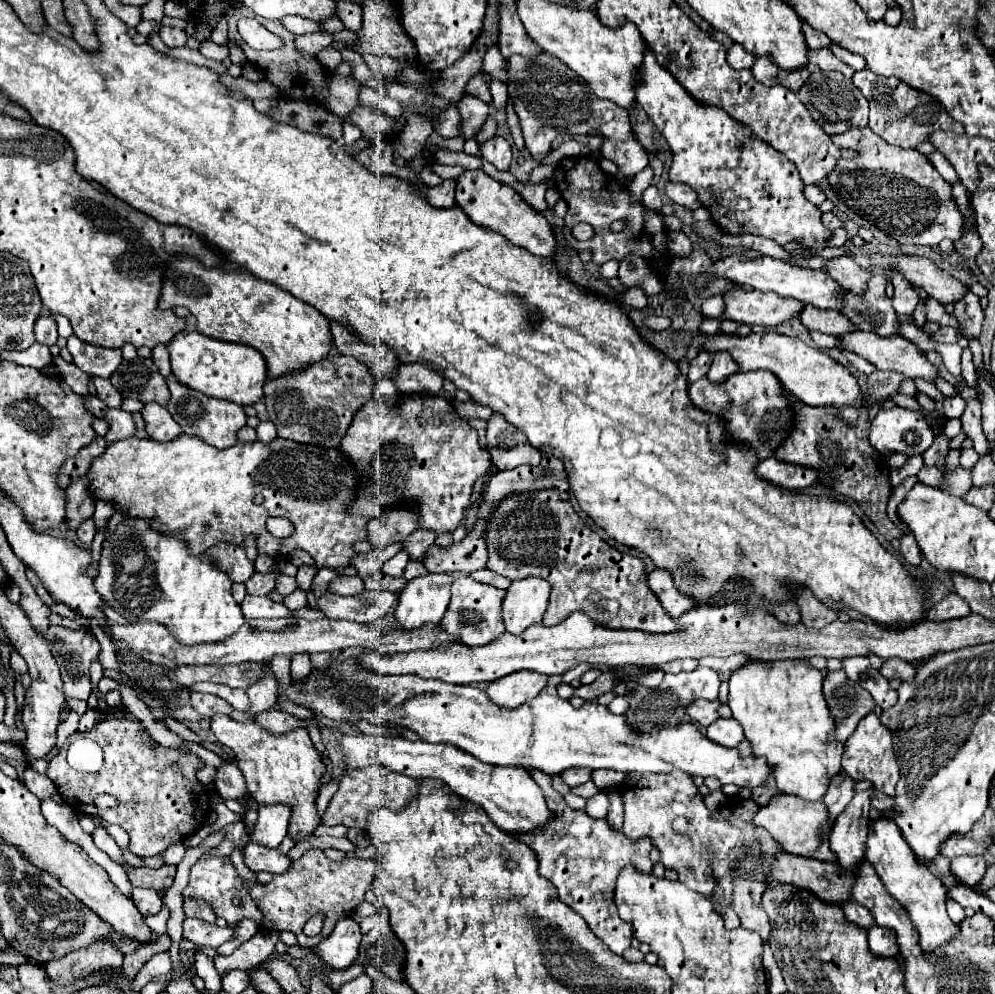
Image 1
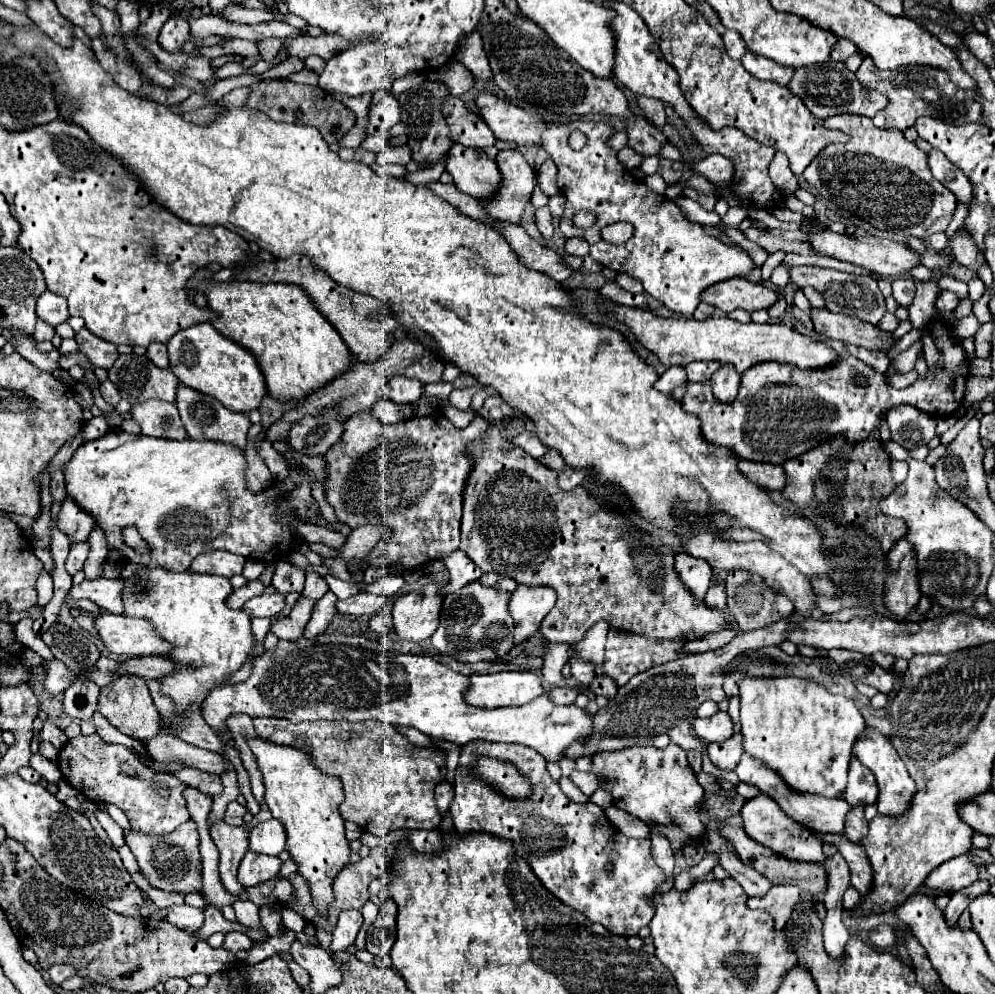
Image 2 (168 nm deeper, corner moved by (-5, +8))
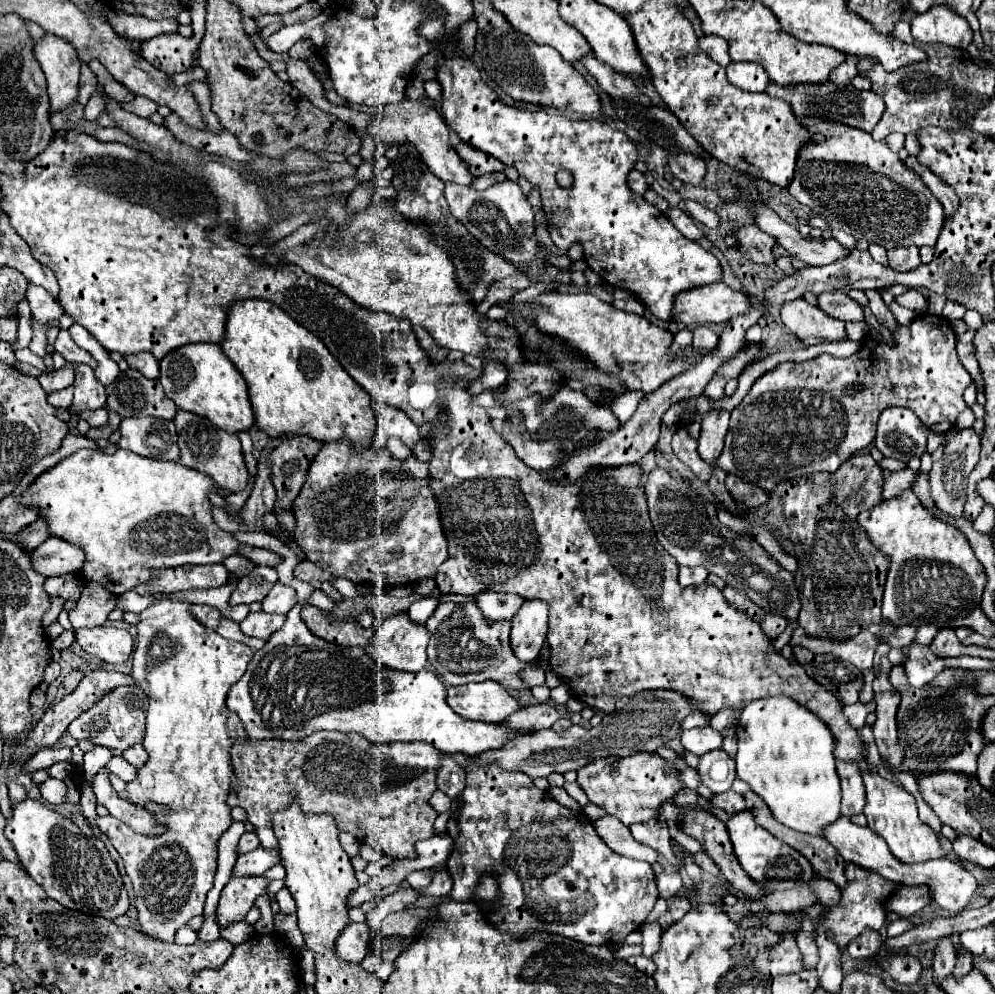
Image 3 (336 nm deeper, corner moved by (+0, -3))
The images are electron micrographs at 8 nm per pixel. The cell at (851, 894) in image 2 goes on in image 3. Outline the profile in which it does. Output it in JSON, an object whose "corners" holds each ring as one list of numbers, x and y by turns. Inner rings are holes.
{"corners":[[814,879,814,889,818,893,818,899,824,907,828,905,838,905,840,903,840,887,834,881,826,881,826,879]]}

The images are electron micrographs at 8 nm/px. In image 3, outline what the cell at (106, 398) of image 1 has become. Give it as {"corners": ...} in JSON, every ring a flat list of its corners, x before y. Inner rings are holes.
{"corners":[[96,409,96,411,88,411,82,413,82,419,86,419,90,423,90,427,104,427,108,423,108,409]]}

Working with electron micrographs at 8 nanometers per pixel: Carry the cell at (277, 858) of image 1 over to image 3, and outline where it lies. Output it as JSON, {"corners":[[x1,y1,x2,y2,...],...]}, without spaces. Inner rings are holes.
{"corners":[[232,877,220,893,220,903,216,909,216,921,220,927,242,921,248,909,254,905,256,897,264,895,268,887,266,877]]}

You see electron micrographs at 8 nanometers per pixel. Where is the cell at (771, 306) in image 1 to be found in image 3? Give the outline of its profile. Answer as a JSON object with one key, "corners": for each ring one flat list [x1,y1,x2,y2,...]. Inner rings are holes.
{"corners":[[712,283,680,293,674,303,674,319,688,327,724,323,746,313,750,307,752,303,744,291,734,291,724,283]]}

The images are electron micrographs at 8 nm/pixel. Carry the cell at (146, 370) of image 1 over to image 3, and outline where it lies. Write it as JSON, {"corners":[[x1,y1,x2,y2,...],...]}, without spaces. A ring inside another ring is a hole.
{"corners":[[134,369,122,371,114,383,106,385,108,409,124,417,162,417,172,419,176,415,176,403,166,397,160,381,146,379]]}

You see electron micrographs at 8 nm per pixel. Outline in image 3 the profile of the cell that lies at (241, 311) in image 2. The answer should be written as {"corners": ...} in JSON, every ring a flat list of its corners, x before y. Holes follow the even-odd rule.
{"corners":[[242,299,228,307,226,335,220,343,224,355,238,367,248,383,248,393,252,409,256,415,256,425,264,429,270,437,280,435,310,435,318,441,348,439,360,449,372,443,374,431,378,427,376,413,370,407,370,395,344,371,328,347,300,323,296,323,286,311,276,303,266,299]]}

